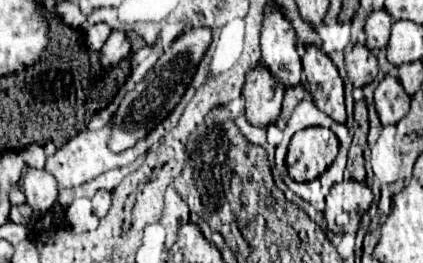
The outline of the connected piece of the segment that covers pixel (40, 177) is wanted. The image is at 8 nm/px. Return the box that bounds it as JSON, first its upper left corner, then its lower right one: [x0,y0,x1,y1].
[22,168,58,212]

